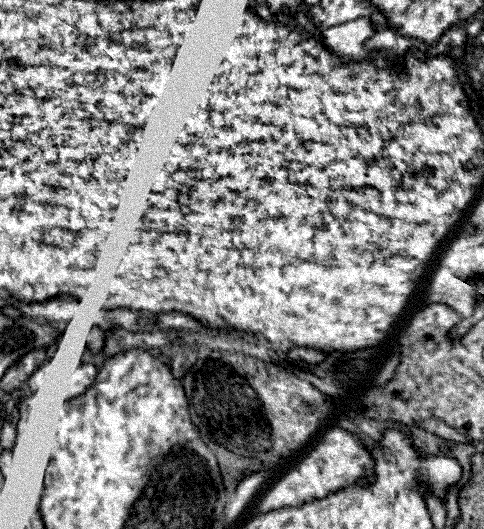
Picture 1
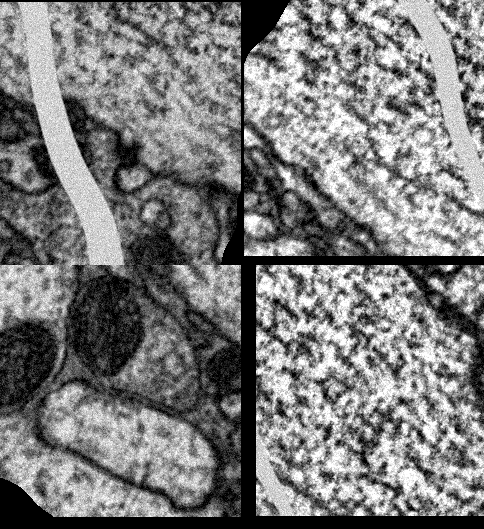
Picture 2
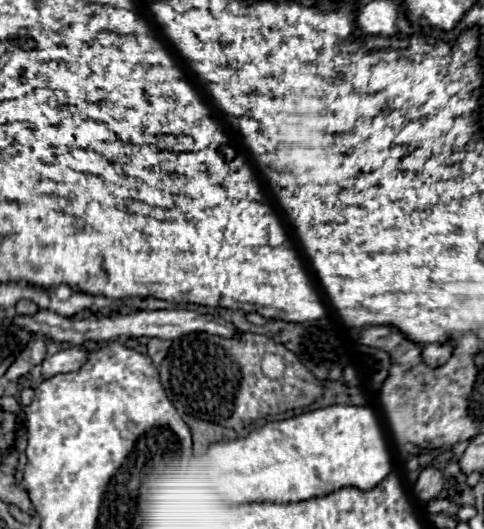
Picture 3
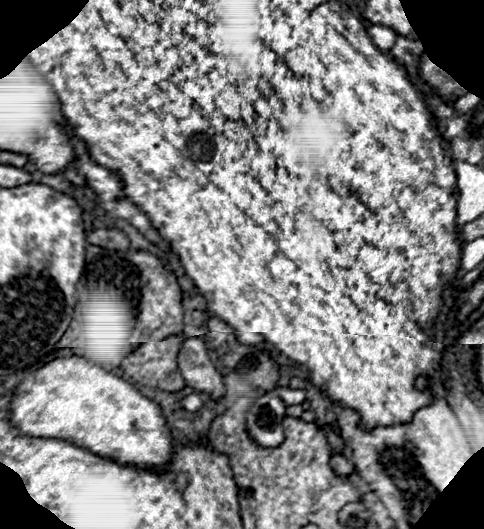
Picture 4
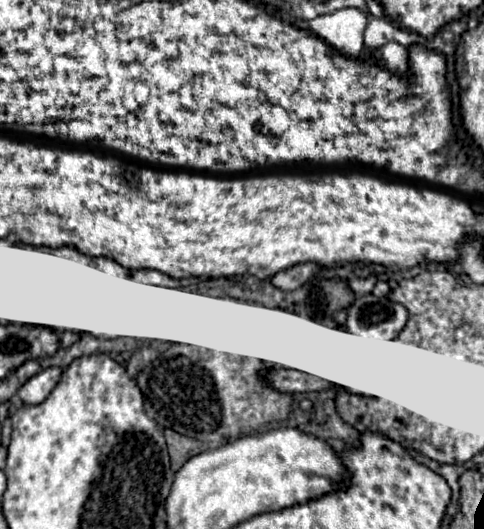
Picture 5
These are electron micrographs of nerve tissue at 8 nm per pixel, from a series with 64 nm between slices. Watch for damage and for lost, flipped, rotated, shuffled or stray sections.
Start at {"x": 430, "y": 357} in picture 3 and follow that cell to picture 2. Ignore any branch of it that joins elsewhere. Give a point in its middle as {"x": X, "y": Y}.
{"x": 134, "y": 177}

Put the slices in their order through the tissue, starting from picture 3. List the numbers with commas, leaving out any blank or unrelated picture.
3, 2, 1, 5, 4

